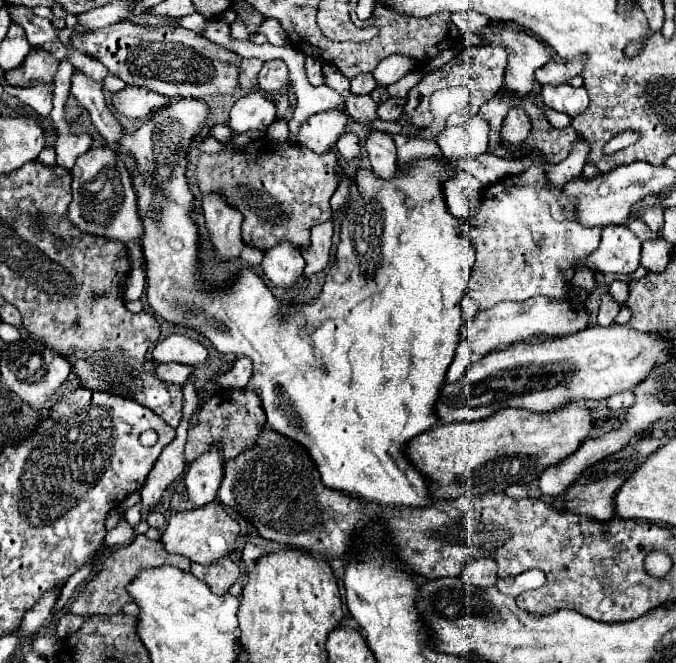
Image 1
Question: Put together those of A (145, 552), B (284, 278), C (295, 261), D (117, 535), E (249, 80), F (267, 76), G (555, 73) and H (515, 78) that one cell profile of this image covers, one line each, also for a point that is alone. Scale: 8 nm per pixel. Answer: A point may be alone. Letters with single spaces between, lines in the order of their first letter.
A
B C
D
E
F
G
H

